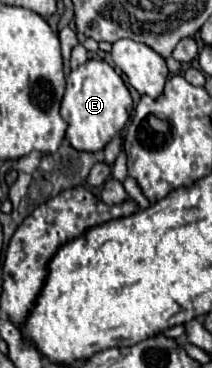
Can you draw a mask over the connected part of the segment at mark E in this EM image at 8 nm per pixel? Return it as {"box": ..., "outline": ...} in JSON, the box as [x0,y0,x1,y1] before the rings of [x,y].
{"box":[60,60,132,152],"outline":[[[88,60],[74,68],[66,78],[66,92],[62,98],[60,114],[68,122],[66,140],[84,152],[98,152],[124,128],[132,112],[132,98],[124,80],[104,60]]]}

